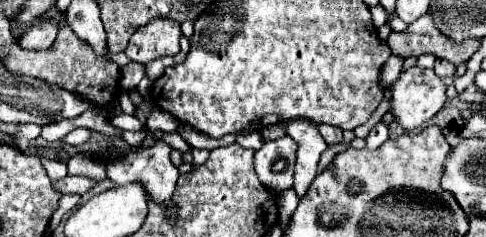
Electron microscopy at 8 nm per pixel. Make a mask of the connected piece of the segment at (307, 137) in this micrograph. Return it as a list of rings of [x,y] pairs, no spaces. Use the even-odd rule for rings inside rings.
[[[301,120],[289,122],[287,124],[287,134],[299,146],[293,188],[295,188],[297,196],[301,198],[309,190],[313,178],[317,176],[315,168],[317,168],[317,162],[319,162],[321,154],[327,150],[327,144],[321,138],[321,134],[317,132],[317,128],[313,124],[309,124],[309,122],[301,122]]]

